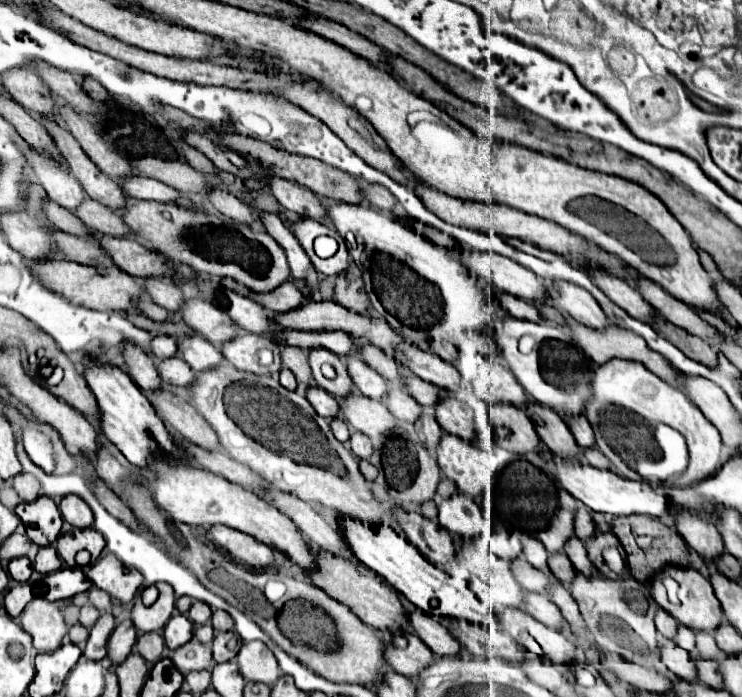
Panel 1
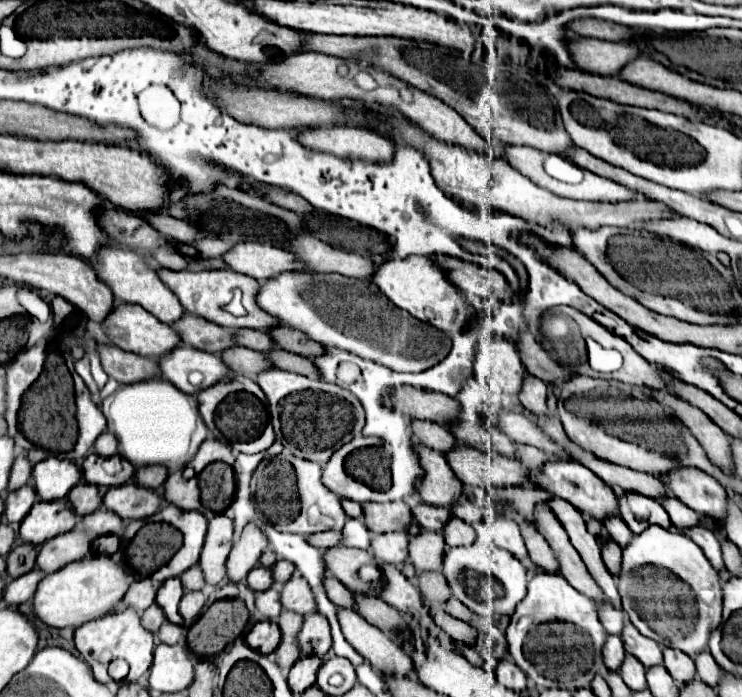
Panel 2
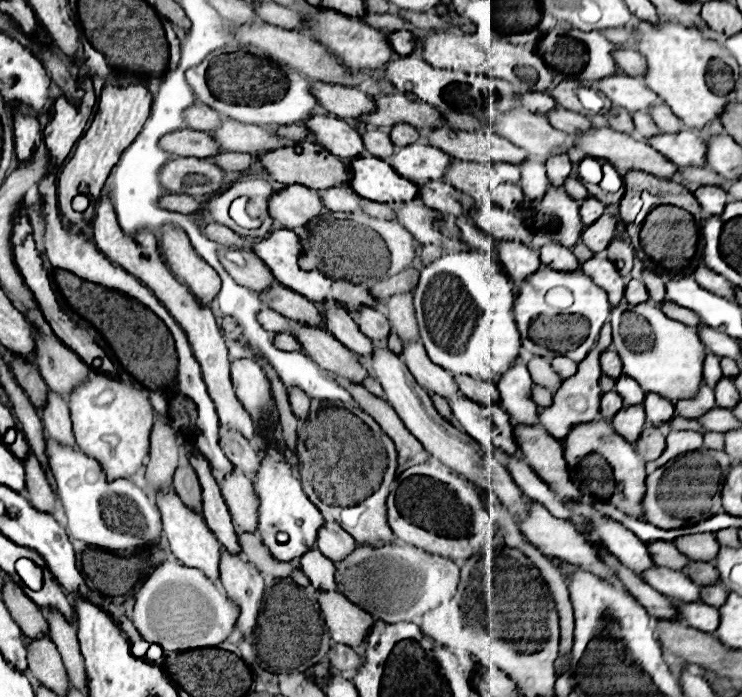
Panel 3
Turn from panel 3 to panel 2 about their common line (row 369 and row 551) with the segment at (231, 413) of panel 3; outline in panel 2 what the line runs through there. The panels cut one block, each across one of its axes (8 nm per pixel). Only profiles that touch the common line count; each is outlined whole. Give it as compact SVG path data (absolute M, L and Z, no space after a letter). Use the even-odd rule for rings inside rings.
M216 514L214 518L208 520L208 532L206 532L206 542L200 554L198 566L204 572L206 584L220 584L226 576L224 562L230 554L232 548L232 520L226 518L224 514Z

